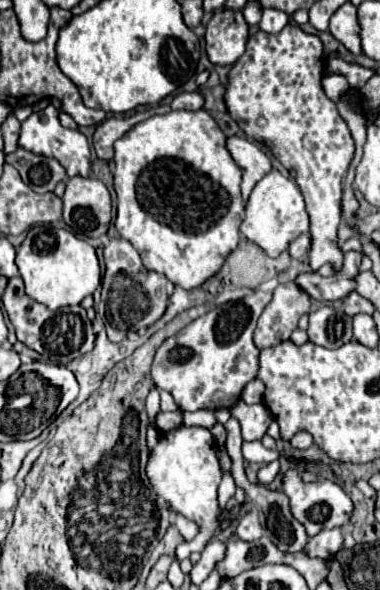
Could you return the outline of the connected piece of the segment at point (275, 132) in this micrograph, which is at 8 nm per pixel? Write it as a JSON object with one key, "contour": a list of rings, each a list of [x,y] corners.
{"contour":[[[296,24],[284,26],[278,34],[258,30],[250,36],[242,58],[228,72],[224,104],[246,136],[268,146],[302,190],[310,214],[312,246],[308,260],[312,270],[330,264],[336,272],[344,262],[338,244],[342,178],[354,158],[354,140],[336,104],[324,94],[322,60],[322,40]]]}

